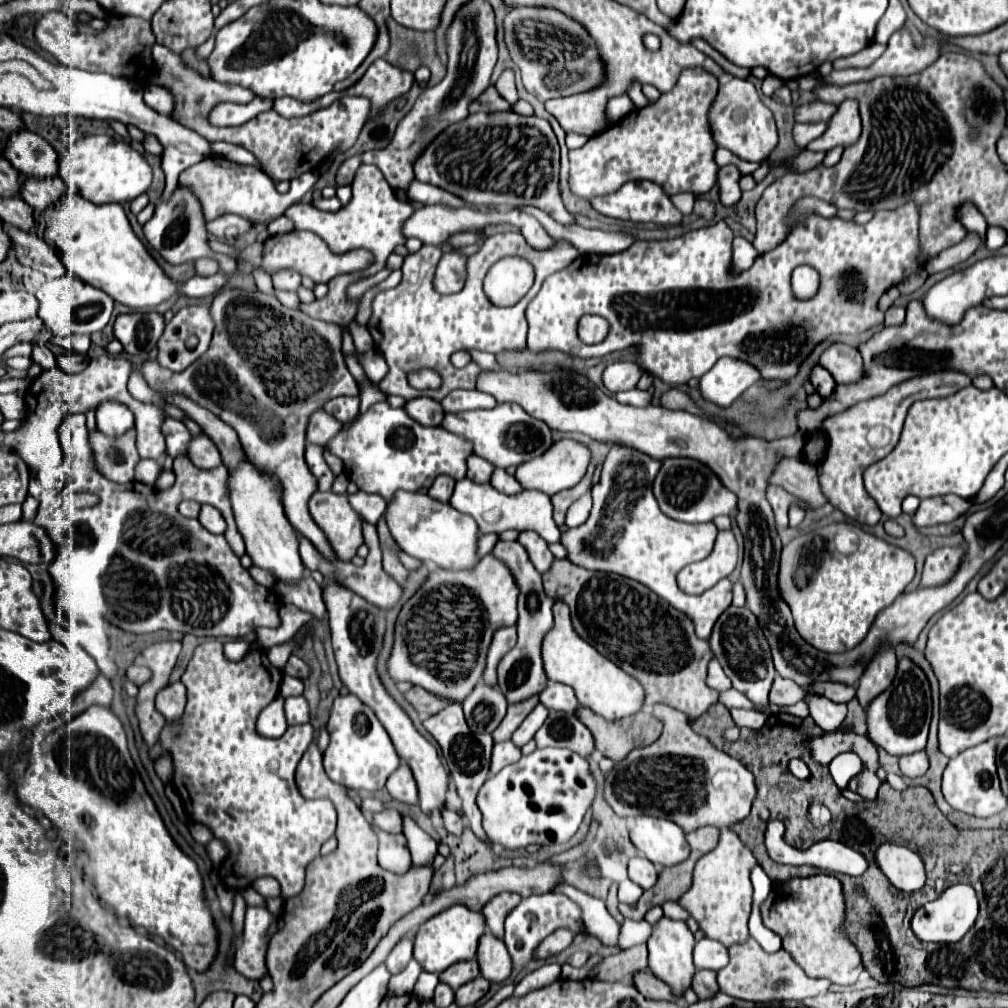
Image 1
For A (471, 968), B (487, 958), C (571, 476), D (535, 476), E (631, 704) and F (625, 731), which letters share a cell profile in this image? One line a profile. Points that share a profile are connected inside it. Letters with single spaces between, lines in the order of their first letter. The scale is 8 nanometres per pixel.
A
B
C D
E
F

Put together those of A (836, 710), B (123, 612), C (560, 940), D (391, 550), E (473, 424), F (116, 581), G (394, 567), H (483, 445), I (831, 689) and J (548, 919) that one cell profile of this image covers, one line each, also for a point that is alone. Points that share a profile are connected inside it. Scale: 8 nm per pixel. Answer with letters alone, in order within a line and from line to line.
A
B F
C
D G
E H
I
J

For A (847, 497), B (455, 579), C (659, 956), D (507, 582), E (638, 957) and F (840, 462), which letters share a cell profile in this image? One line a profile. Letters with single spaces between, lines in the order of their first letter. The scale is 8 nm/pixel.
A F
B D
C
E

